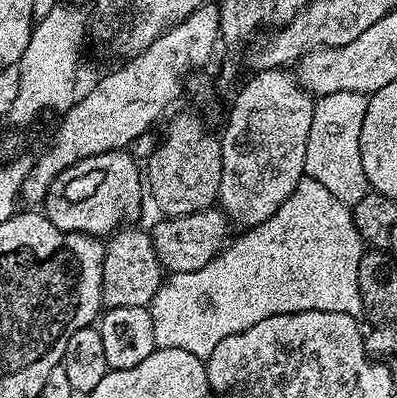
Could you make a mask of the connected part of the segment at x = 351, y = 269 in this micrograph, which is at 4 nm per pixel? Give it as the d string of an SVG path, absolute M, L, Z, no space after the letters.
M302 178L295 186L295 190L291 190L287 202L283 202L283 206L279 206L279 210L275 210L275 214L271 218L267 218L261 224L256 224L254 228L244 229L240 235L241 237L234 244L232 241L216 258L207 262L207 266L203 266L203 270L175 272L168 278L162 279L155 298L147 306L151 314L151 326L155 326L157 348L178 348L187 350L196 356L208 358L211 350L215 350L215 346L219 346L219 342L223 342L223 338L227 338L231 334L239 334L243 330L255 326L255 322L263 322L263 318L291 314L292 312L310 312L311 310L338 312L355 317L362 315L361 299L359 298L359 262L363 251L363 241L355 230L350 205L339 202L339 198L335 198L335 194L331 194L331 190L327 190L327 186L308 178Z

